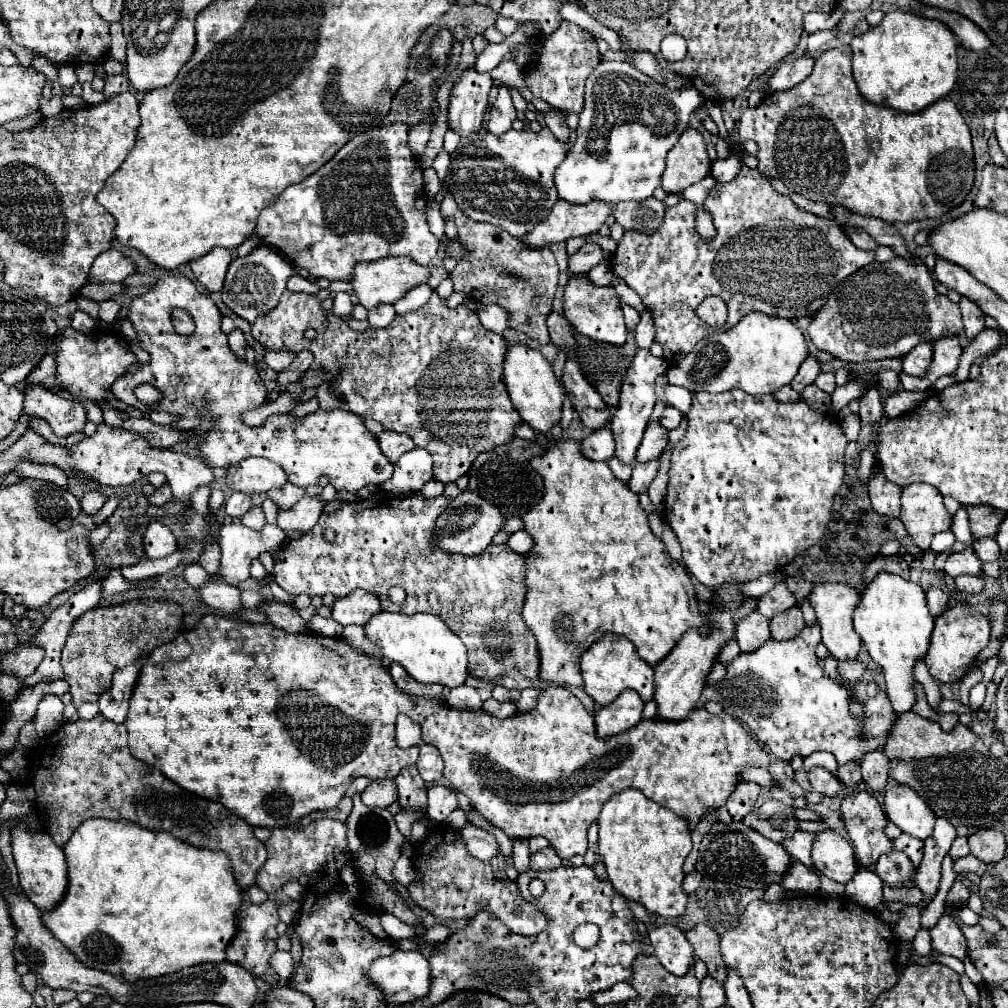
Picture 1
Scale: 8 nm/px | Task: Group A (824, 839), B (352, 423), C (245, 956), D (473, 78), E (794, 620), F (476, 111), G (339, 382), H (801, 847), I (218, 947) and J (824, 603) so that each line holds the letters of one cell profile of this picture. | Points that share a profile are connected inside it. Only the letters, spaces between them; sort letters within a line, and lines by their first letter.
A
B
C
D F
E
G
H
I
J

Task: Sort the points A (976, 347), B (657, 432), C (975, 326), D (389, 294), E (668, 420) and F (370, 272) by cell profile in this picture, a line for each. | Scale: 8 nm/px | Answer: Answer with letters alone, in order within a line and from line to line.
A
B
C
D F
E

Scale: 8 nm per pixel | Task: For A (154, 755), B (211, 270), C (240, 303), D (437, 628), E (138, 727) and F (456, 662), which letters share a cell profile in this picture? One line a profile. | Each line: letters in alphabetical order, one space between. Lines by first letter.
A E
B
C
D F

